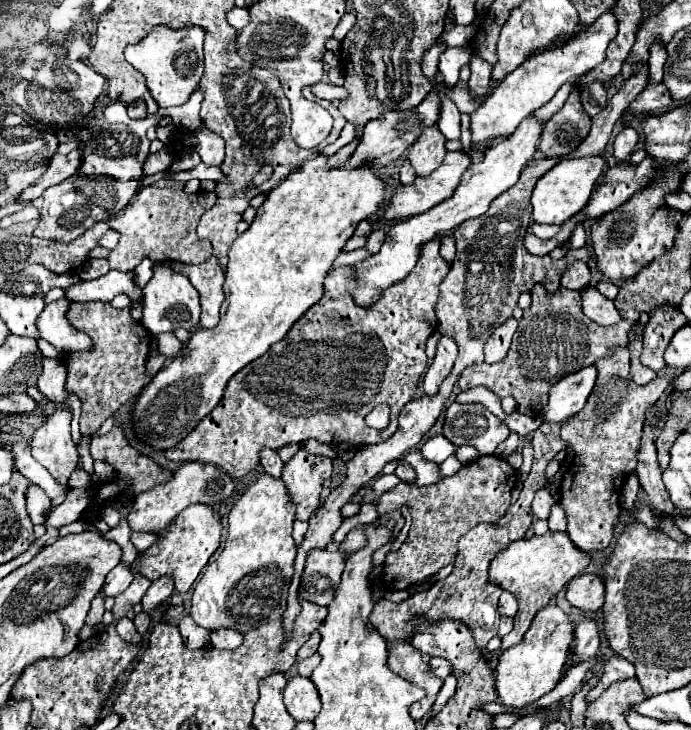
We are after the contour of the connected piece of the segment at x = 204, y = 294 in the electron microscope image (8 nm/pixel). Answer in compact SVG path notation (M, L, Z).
M212 256L202 264L172 262L172 270L184 274L200 294L200 304L202 304L200 328L206 330L216 328L220 320L220 306L224 302L224 292L222 292L224 270L218 266L218 260Z

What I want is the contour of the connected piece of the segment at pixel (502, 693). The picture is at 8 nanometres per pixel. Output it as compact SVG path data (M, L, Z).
M556 604L542 608L534 616L532 626L524 634L522 642L504 650L498 656L496 692L500 702L512 708L522 708L528 702L534 702L546 692L550 692L562 678L562 670L566 664L566 656L568 656L572 640L574 640L574 628L568 616Z

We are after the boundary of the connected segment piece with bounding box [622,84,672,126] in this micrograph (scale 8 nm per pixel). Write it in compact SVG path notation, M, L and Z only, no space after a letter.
M656 84L656 86L646 86L644 92L628 106L628 112L624 116L624 126L630 126L634 122L636 116L640 114L664 114L666 110L672 110L672 98L668 94L668 90L664 88L664 84Z

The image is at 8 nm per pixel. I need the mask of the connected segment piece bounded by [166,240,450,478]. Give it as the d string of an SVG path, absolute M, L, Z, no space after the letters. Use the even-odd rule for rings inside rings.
M438 240L422 244L414 270L404 280L386 288L378 302L368 308L356 304L352 296L352 290L358 286L352 266L340 266L328 272L326 290L320 298L320 304L308 308L308 312L290 328L286 336L286 350L280 354L280 358L264 354L236 372L236 376L232 376L228 382L218 406L206 418L202 418L184 440L180 440L174 448L168 448L166 458L176 462L196 460L204 464L216 464L232 478L242 478L258 466L260 452L264 448L280 450L286 444L302 444L314 438L324 444L340 444L360 450L364 446L388 440L398 430L400 410L416 394L418 380L426 368L426 340L438 328L434 306L440 298L440 282L450 270L450 264L440 256L438 248ZM380 402L390 406L390 426L384 432L376 432L364 422L364 416L374 408L374 404Z

